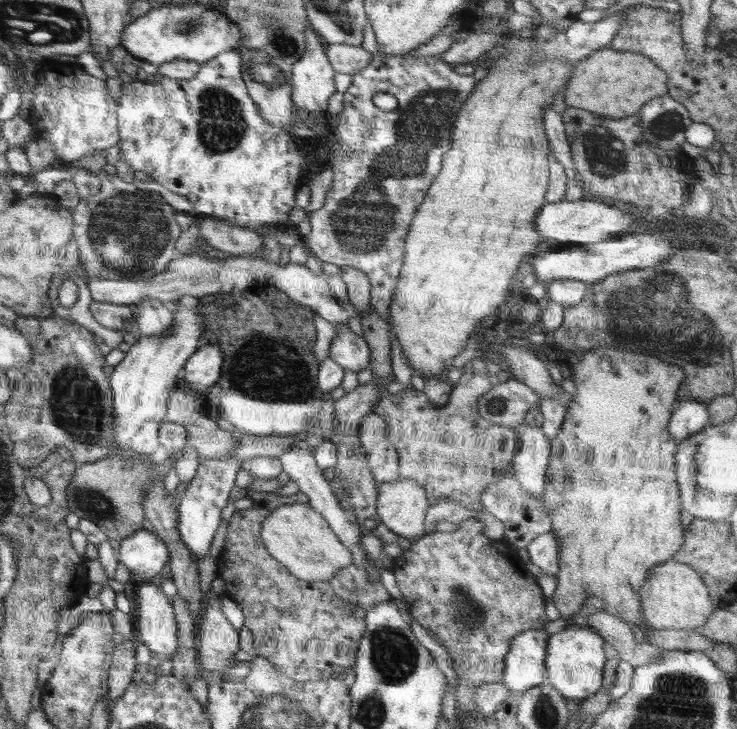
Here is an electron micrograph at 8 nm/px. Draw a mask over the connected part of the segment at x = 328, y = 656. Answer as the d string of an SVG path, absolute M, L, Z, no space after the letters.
M266 507L248 508L236 511L230 518L225 549L222 552L224 562L219 566L220 576L224 576L226 593L243 610L244 625L254 637L256 654L278 666L282 675L298 682L345 676L357 659L358 644L366 631L366 611L338 598L329 582L308 582L292 576L267 552L260 534L261 525L271 512Z

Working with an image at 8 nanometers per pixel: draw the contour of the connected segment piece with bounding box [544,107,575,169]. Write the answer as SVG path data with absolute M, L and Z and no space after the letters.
M544 107L544 126L546 138L549 140L549 149L556 161L565 169L574 169L563 118L552 107Z

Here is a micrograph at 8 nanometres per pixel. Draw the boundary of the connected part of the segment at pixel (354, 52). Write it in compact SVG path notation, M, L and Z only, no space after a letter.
M345 43L326 45L325 54L332 69L346 77L364 70L365 66L368 66L373 60L373 55L362 47L349 46Z

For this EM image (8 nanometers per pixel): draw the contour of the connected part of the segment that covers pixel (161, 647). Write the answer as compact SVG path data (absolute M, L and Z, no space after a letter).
M141 581L136 587L139 618L135 621L140 632L138 642L144 644L159 662L171 660L178 650L178 624L170 601L162 589Z

